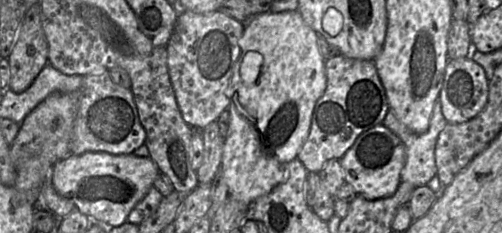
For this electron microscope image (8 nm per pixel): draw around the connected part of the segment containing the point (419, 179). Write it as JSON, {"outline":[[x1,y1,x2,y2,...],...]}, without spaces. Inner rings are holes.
{"outline":[[439,101,434,104,428,130,422,134,410,131,393,111,388,111,382,124,394,132,406,147,406,161,401,171,401,181,419,187,426,185,437,174,436,142,447,123]]}

